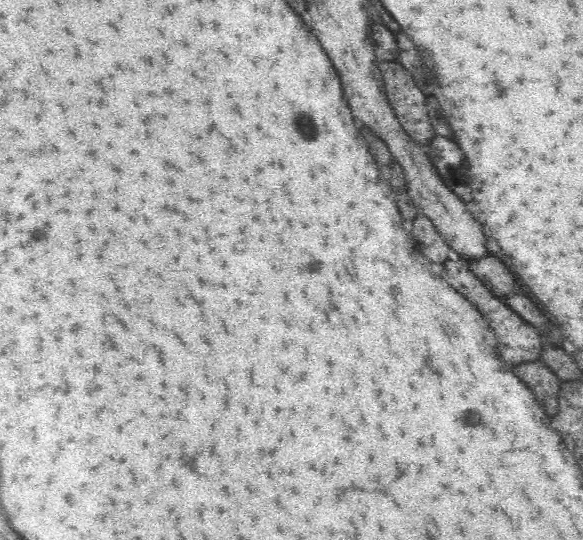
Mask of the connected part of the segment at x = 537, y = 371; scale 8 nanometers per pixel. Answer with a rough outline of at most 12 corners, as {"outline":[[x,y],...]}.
{"outline":[[540,360],[511,371],[544,412],[558,413],[561,381]]}

